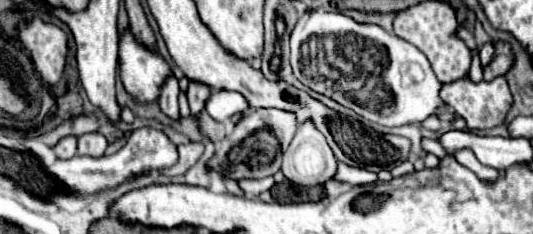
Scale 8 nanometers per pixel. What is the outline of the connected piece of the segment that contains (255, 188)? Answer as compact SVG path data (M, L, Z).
M264 177L264 179L240 179L238 185L246 191L246 197L256 197L274 185L274 177Z

